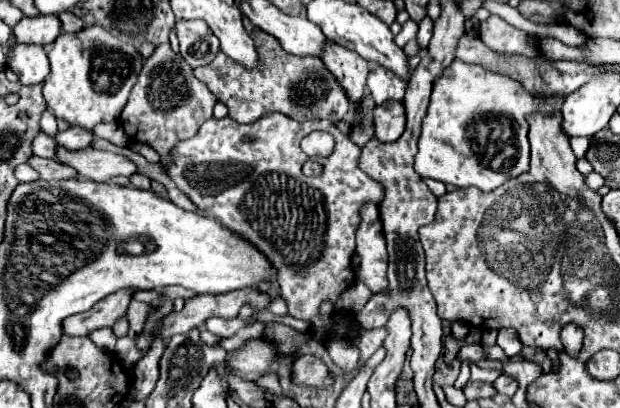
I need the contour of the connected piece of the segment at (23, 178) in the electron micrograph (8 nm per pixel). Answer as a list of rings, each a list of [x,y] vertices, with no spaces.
[[[24,163],[24,165],[18,165],[18,167],[16,167],[16,179],[18,179],[20,183],[32,183],[32,181],[38,181],[40,175],[38,175],[28,163]]]

